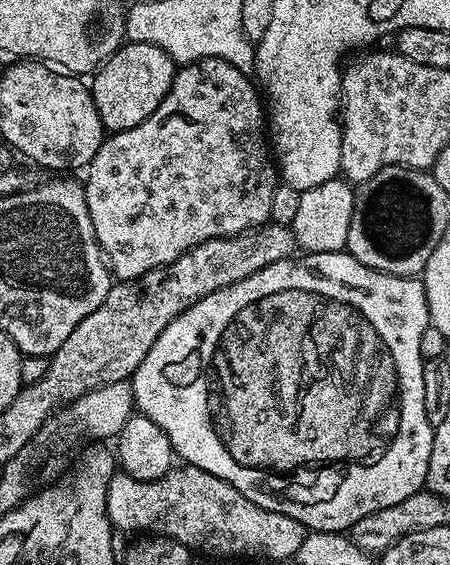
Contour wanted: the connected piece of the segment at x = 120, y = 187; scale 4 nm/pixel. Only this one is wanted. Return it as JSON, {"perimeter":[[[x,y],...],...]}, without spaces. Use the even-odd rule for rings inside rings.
{"perimeter":[[[196,59],[193,63],[179,66],[175,70],[174,80],[164,101],[160,101],[160,105],[156,105],[154,112],[144,121],[140,121],[140,125],[107,134],[103,138],[100,149],[96,149],[96,157],[92,157],[89,167],[85,168],[84,186],[88,201],[88,217],[92,217],[92,229],[96,229],[96,241],[115,280],[135,279],[152,269],[176,261],[176,257],[188,253],[188,249],[204,241],[239,235],[250,227],[261,227],[269,220],[272,213],[272,193],[278,188],[280,176],[272,158],[271,148],[268,146],[268,119],[264,114],[264,103],[260,98],[259,88],[250,82],[247,75],[228,61]]]}

